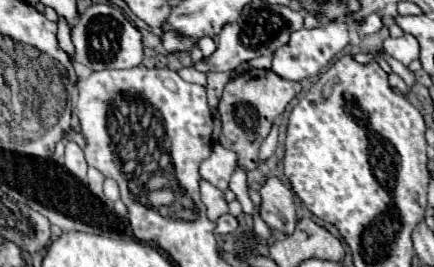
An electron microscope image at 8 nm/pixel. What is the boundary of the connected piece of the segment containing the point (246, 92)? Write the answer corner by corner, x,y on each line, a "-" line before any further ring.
248,70
238,74
224,86
224,94
218,104
222,134
220,144
238,154
238,166
242,170
254,170
258,166
258,148
268,136
274,120
284,112
288,102
300,92
300,82
290,82
274,74
272,70

